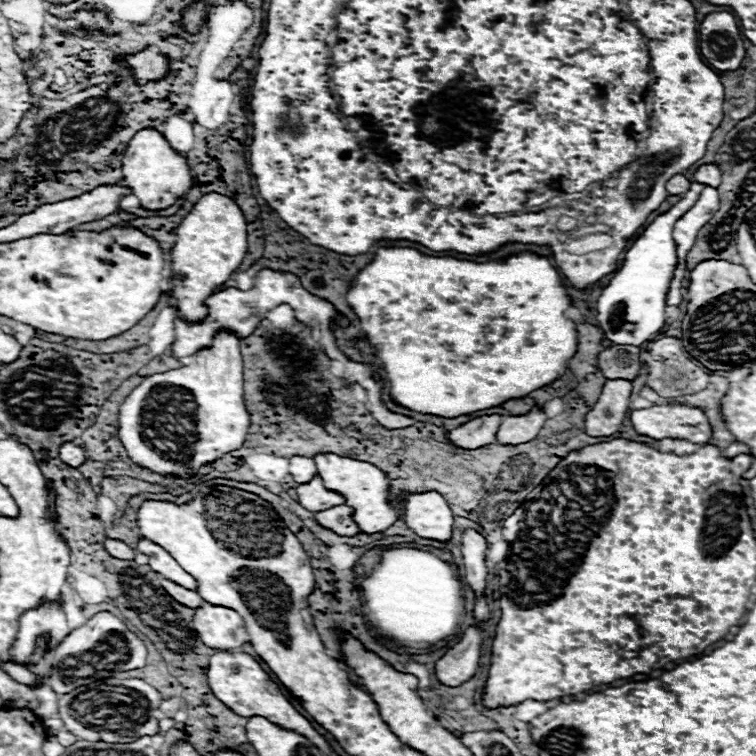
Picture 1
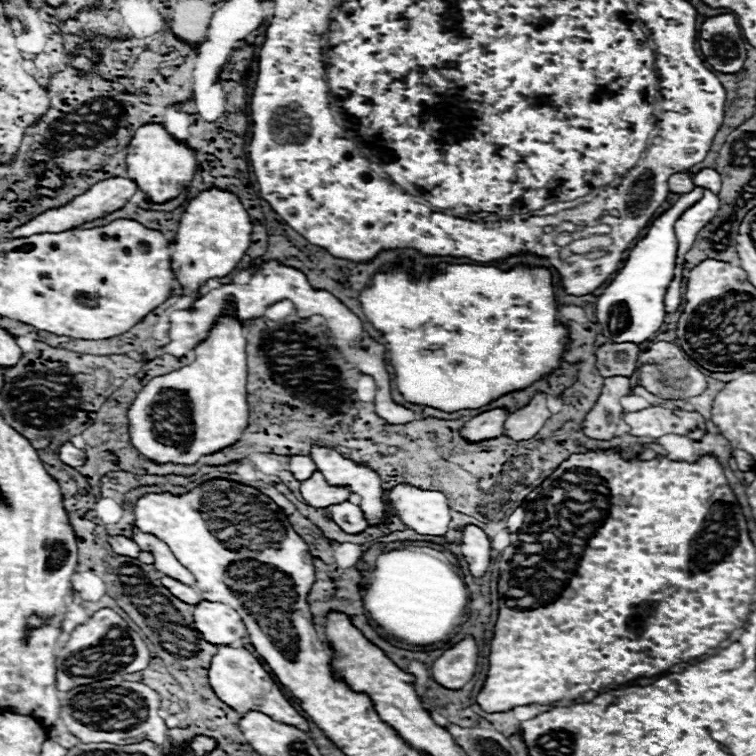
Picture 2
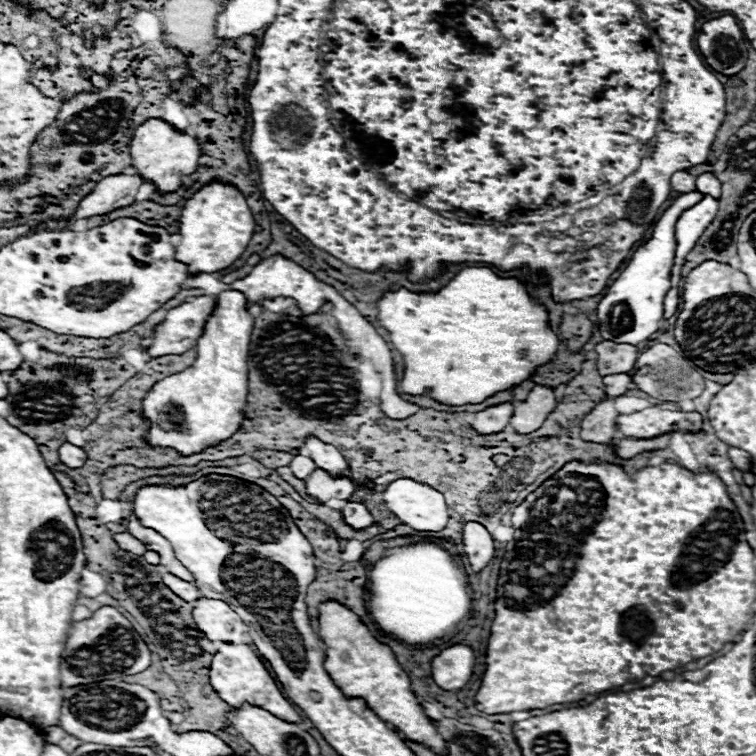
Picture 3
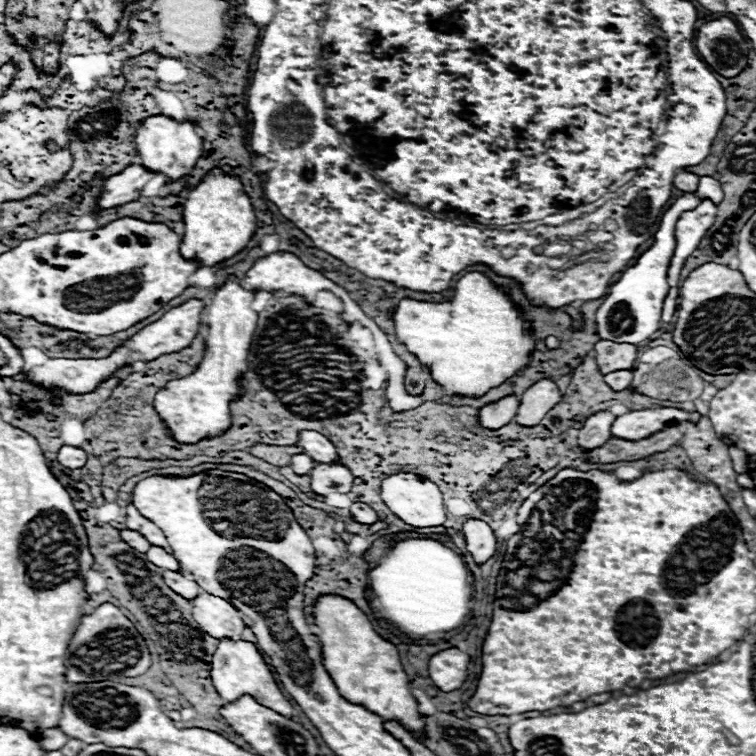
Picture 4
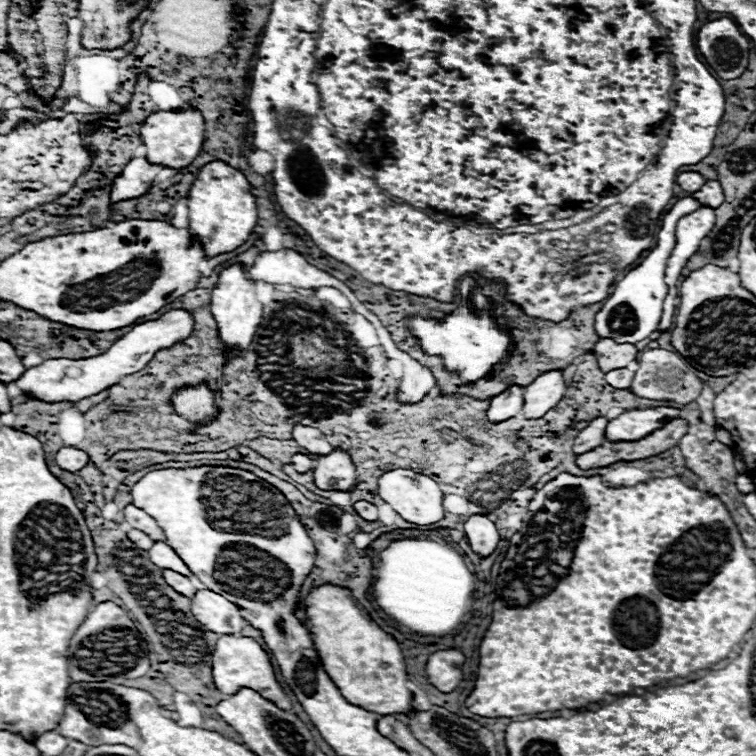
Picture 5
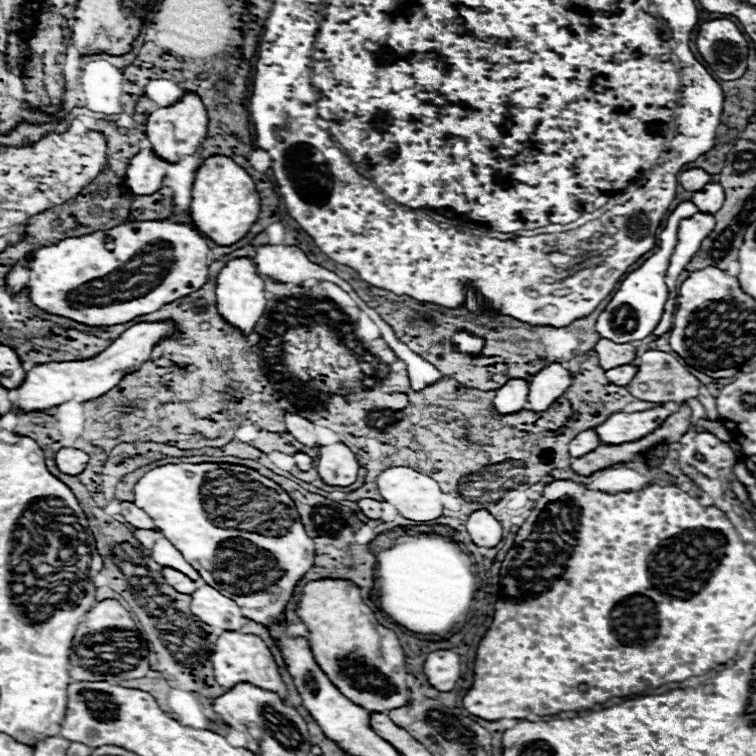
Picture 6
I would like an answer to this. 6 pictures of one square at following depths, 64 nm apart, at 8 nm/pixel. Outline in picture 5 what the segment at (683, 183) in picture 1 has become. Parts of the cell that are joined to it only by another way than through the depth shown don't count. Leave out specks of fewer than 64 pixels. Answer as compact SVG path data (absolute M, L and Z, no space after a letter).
M682 172L682 174L678 174L678 178L676 178L676 184L678 184L682 190L686 190L686 192L696 192L696 190L700 190L700 186L702 186L704 182L706 182L704 176L698 174L698 172Z

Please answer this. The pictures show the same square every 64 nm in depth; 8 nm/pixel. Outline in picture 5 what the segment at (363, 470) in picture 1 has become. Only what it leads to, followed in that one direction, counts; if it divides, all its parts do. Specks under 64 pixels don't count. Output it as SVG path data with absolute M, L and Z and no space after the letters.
M294 426L294 440L308 450L308 454L316 454L316 456L324 456L330 454L334 448L330 446L328 440L324 440L324 434L316 428L310 426Z

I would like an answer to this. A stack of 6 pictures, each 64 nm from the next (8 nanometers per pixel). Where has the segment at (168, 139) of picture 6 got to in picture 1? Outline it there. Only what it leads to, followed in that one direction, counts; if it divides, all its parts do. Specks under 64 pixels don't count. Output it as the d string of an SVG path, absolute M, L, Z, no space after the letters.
M150 128L140 130L128 142L122 156L122 178L124 184L132 190L132 194L140 200L140 206L144 210L164 210L172 206L178 198L182 198L192 186L186 160L168 146L166 138L160 132Z

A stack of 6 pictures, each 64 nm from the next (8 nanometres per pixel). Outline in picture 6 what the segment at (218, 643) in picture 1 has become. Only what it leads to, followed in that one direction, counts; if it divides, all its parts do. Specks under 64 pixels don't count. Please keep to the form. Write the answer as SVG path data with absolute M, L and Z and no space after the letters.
M208 584L192 594L190 608L200 622L218 630L240 630L246 622L240 606L234 600L222 596L218 590L210 588Z

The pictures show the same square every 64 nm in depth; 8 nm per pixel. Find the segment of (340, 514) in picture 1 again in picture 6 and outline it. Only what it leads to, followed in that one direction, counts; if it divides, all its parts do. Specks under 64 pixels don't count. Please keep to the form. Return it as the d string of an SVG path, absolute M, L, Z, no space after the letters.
M364 498L364 500L358 500L358 508L364 512L364 516L368 516L370 520L378 520L380 518L380 512L382 512L382 506L380 502L376 500L370 500L370 498Z

